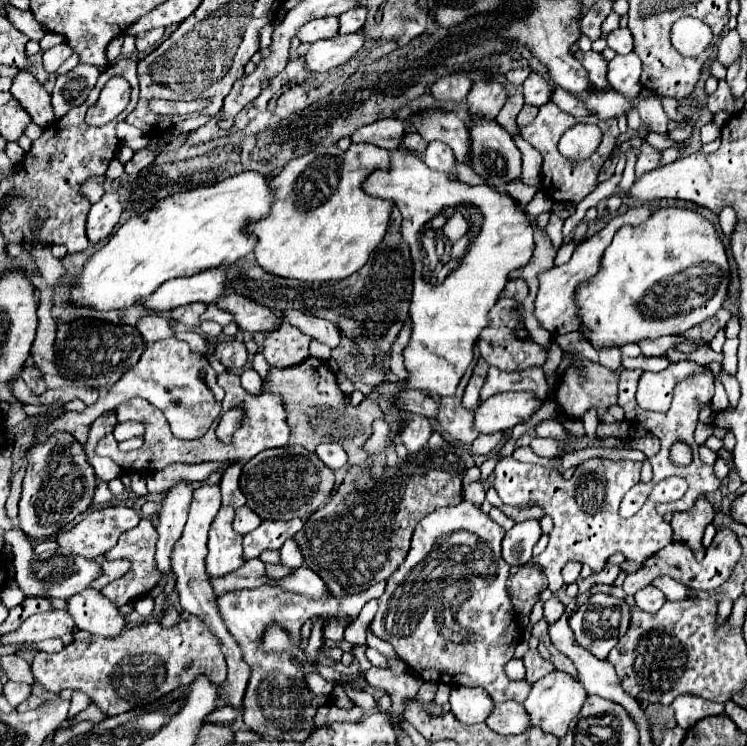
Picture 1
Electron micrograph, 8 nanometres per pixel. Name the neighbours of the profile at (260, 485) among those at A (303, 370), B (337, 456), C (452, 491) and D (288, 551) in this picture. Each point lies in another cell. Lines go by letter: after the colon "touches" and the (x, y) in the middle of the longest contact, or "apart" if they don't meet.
A: touches (307, 448)
B: touches (323, 462)
C: touches (315, 511)
D: apart

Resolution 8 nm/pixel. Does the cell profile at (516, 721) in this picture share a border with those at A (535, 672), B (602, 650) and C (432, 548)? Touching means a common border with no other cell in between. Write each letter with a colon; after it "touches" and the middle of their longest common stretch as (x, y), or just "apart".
A: apart
B: apart
C: touches (508, 701)

